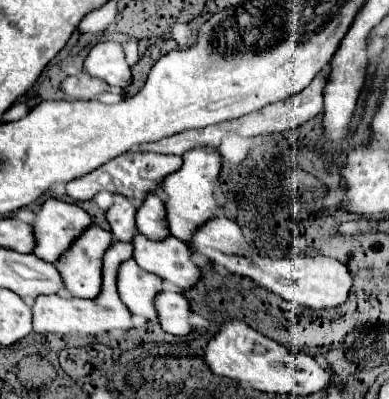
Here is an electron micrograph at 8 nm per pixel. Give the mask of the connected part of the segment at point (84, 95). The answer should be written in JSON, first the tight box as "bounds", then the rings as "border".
{"bounds":[62,72,124,100],"border":[[[80,72],[76,76],[68,76],[64,82],[62,82],[62,90],[72,96],[74,100],[92,100],[96,98],[98,94],[102,92],[116,92],[116,94],[124,94],[122,88],[110,88],[106,86],[102,80],[98,78],[92,78],[90,74],[86,72]]]}

